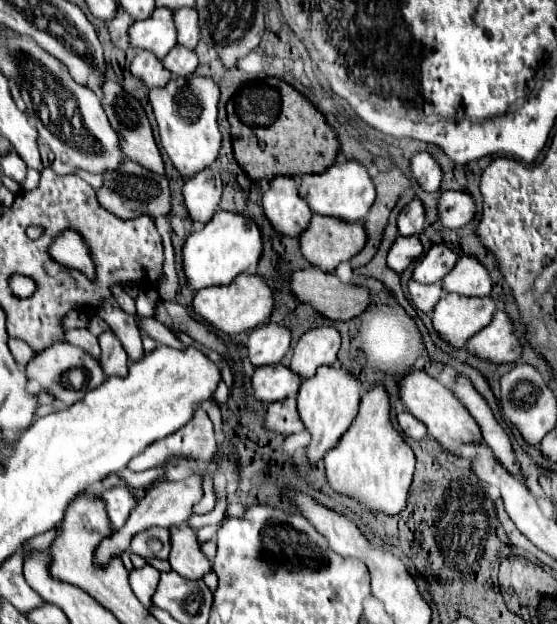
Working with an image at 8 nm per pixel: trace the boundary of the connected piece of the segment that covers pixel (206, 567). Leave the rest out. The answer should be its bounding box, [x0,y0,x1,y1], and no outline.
[169,529,211,581]

